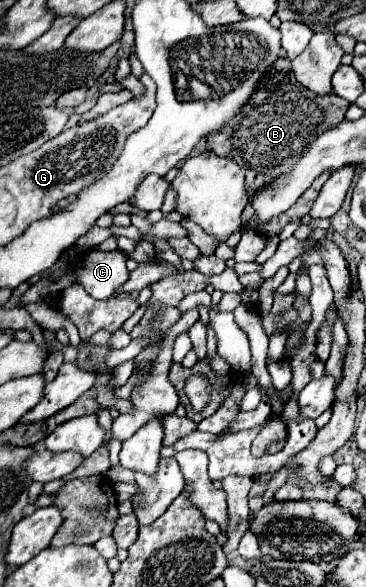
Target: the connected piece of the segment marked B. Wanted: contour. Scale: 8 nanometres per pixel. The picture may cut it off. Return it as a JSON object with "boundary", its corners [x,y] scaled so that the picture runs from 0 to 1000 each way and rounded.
{"boundary":[[[760,99],[710,136],[667,191],[639,201],[634,211],[607,218],[607,225],[568,232],[568,256],[596,266],[639,269],[672,293],[672,324],[683,344],[661,361],[667,382],[678,382],[678,375],[694,368],[689,327],[699,327],[699,320],[721,320],[721,313],[743,313],[754,300],[798,293],[798,279],[814,273],[814,266],[831,262],[874,228],[885,228],[896,218],[918,218],[918,211],[940,204],[951,181],[956,174],[918,164],[913,157],[885,164],[847,164],[847,153],[809,136],[798,106],[787,99]]]}

